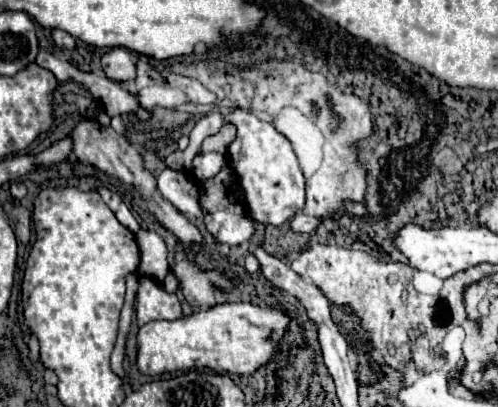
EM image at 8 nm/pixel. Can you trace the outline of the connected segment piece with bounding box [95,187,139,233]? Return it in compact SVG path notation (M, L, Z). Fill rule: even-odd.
M97 187L95 191L103 197L103 201L109 205L109 209L117 215L117 219L119 219L127 229L131 229L133 233L137 233L137 231L139 231L139 223L135 221L135 217L131 215L129 207L123 203L123 199L121 199L117 193L113 193L113 191L105 189L105 187Z

